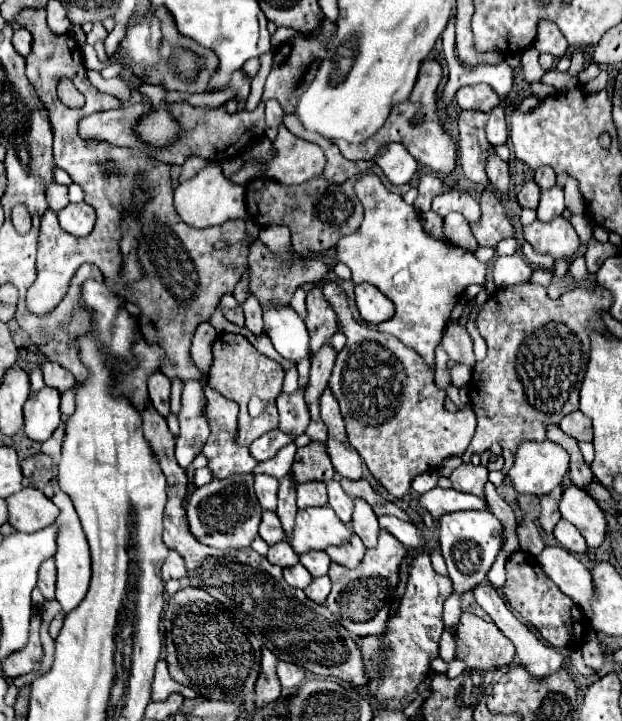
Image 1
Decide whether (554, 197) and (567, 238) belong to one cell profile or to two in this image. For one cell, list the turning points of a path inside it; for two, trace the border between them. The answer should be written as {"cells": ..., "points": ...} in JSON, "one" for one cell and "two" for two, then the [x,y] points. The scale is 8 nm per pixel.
{"cells":"two","points":[[537,219],[541,223],[548,223],[552,220],[555,220],[558,216],[562,215]]}

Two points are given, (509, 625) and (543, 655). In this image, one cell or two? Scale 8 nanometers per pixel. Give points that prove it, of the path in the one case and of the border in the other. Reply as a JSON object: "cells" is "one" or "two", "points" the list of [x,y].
{"cells":"one","points":[[524,641]]}

